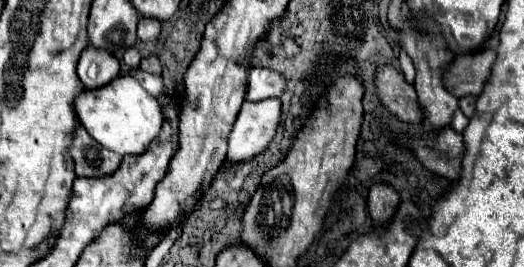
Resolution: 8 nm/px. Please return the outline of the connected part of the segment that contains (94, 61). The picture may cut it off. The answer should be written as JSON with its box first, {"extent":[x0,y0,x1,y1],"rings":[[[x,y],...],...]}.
{"extent":[78,45,120,89],"rings":[[[88,45],[78,61],[78,77],[84,83],[86,89],[96,89],[112,79],[116,79],[120,73],[120,63],[114,55],[106,53],[104,49],[96,49]]]}

